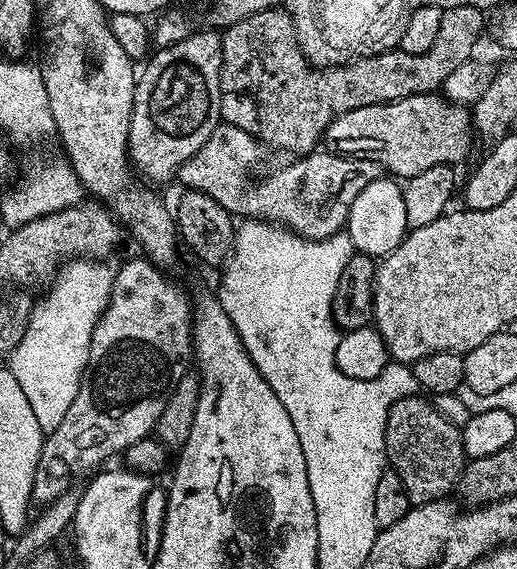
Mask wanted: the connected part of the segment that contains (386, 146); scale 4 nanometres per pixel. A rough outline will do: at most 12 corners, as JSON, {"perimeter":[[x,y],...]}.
{"perimeter":[[435,92],[346,112],[331,154],[405,180],[470,154],[471,111]]}

